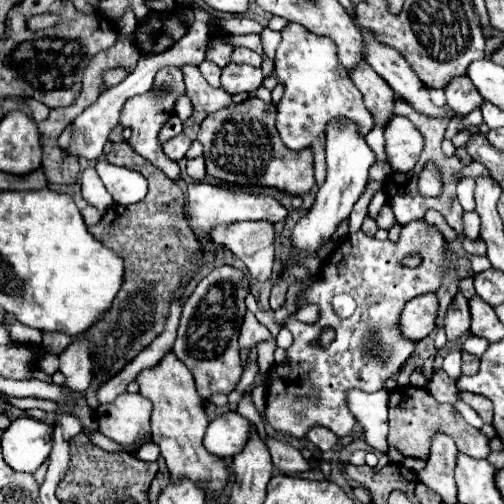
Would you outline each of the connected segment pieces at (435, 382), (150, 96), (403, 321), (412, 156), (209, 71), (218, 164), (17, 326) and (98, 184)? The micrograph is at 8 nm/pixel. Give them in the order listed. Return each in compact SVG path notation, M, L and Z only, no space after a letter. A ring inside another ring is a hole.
M436 370L432 380L430 380L430 394L438 400L438 402L448 402L454 404L458 398L458 388L456 382L444 372L444 370Z
M173 67L173 79L172 72L158 72L154 78L154 84L152 84L152 90L144 92L142 96L132 96L128 98L122 107L122 112L120 116L120 124L126 128L132 128L132 138L128 144L132 144L132 148L144 156L146 160L150 160L152 164L156 164L158 168L164 170L164 174L172 180L178 180L180 176L180 168L178 164L174 164L162 150L162 146L158 144L158 132L162 128L162 124L174 114L174 102L176 98L184 92L184 77L178 67Z
M426 292L416 296L416 300L410 300L402 312L400 318L400 330L404 336L412 340L422 340L436 328L436 316L438 316L438 298L434 292Z
M392 116L384 128L388 164L396 172L410 172L422 152L422 136L404 116Z
M204 60L198 68L200 68L202 76L208 80L208 84L212 84L214 88L220 88L220 66L216 66L210 60Z
M248 98L208 114L200 126L198 142L204 146L206 172L212 178L224 182L252 182L290 196L302 196L314 186L314 152L310 148L286 148L276 130L276 106L260 98Z
M12 322L10 324L10 336L14 342L31 343L38 346L42 343L42 334L41 331L20 322Z
M88 168L88 170L82 170L80 172L80 184L82 184L82 196L84 200L94 206L100 214L104 214L112 204L112 196L108 194L108 190L104 188L100 176L96 174L96 170Z

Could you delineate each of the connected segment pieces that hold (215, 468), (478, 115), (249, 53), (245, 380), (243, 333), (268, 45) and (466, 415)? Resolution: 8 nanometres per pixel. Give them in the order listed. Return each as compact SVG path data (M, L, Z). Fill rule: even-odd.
M168 352L154 368L146 368L136 376L136 382L140 386L140 394L148 398L154 404L152 410L152 442L160 446L160 452L166 460L166 466L172 474L172 478L192 478L196 482L202 482L206 488L206 494L218 498L224 484L228 482L228 468L226 464L212 456L204 444L204 432L208 428L208 418L204 414L204 402L200 402L200 396L194 388L192 372L176 360L174 352Z
M480 108L474 109L464 120L462 120L458 131L462 131L470 125L481 125L483 123L483 117Z
M236 48L232 54L232 62L240 62L240 64L250 64L250 66L260 66L262 64L262 56L250 48Z
M254 362L252 366L250 366L250 370L246 370L244 374L242 374L242 378L240 378L240 382L236 384L236 390L242 394L252 382L254 382L254 376L256 376L256 372L258 372L258 364Z
M246 312L242 328L240 328L240 348L250 348L268 338L270 338L268 328L262 326L252 312Z
M264 28L260 32L260 38L262 38L262 46L264 46L264 54L274 60L274 54L276 54L276 48L280 44L280 32L274 32L270 28Z
M456 402L454 408L456 408L456 412L458 412L470 426L474 426L474 428L482 428L482 426L484 426L484 422L482 422L480 416L476 414L476 410L470 408L468 404L464 404L464 402Z

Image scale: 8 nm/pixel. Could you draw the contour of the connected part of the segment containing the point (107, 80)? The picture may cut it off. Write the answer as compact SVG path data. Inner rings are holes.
M118 68L118 70L108 70L108 72L104 74L104 88L110 88L110 86L122 82L124 76L126 76L126 72L124 72L122 68Z

